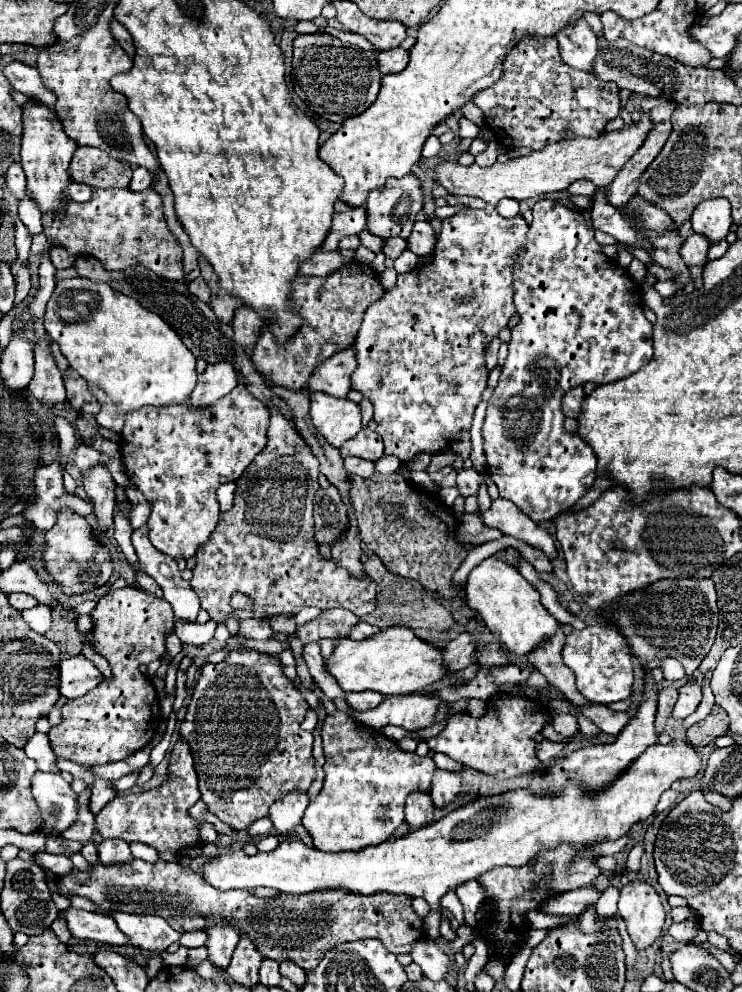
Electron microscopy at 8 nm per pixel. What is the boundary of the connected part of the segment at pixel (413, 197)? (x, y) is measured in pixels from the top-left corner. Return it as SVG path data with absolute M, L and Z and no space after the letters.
M408 173L402 179L388 179L388 183L382 189L376 189L368 195L368 201L366 201L368 231L382 239L396 237L396 235L408 239L422 205L424 205L424 193L422 193L420 179L416 175Z

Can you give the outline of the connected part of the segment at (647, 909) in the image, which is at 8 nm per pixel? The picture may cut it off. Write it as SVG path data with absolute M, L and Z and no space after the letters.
M634 879L620 889L618 913L622 915L636 949L652 945L664 929L666 909L662 897L644 879Z

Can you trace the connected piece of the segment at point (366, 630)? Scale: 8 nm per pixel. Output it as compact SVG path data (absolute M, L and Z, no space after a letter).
M358 621L352 629L350 629L350 633L346 635L348 639L366 639L366 637L370 637L370 635L374 635L376 633L376 629L370 625L370 623L366 623L366 621Z

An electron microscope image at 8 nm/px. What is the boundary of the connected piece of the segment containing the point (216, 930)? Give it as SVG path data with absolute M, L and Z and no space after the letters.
M218 923L218 925L210 925L206 933L208 933L208 941L206 941L208 961L220 969L226 969L230 963L232 951L238 943L238 937L240 937L236 933L236 927L228 923Z

